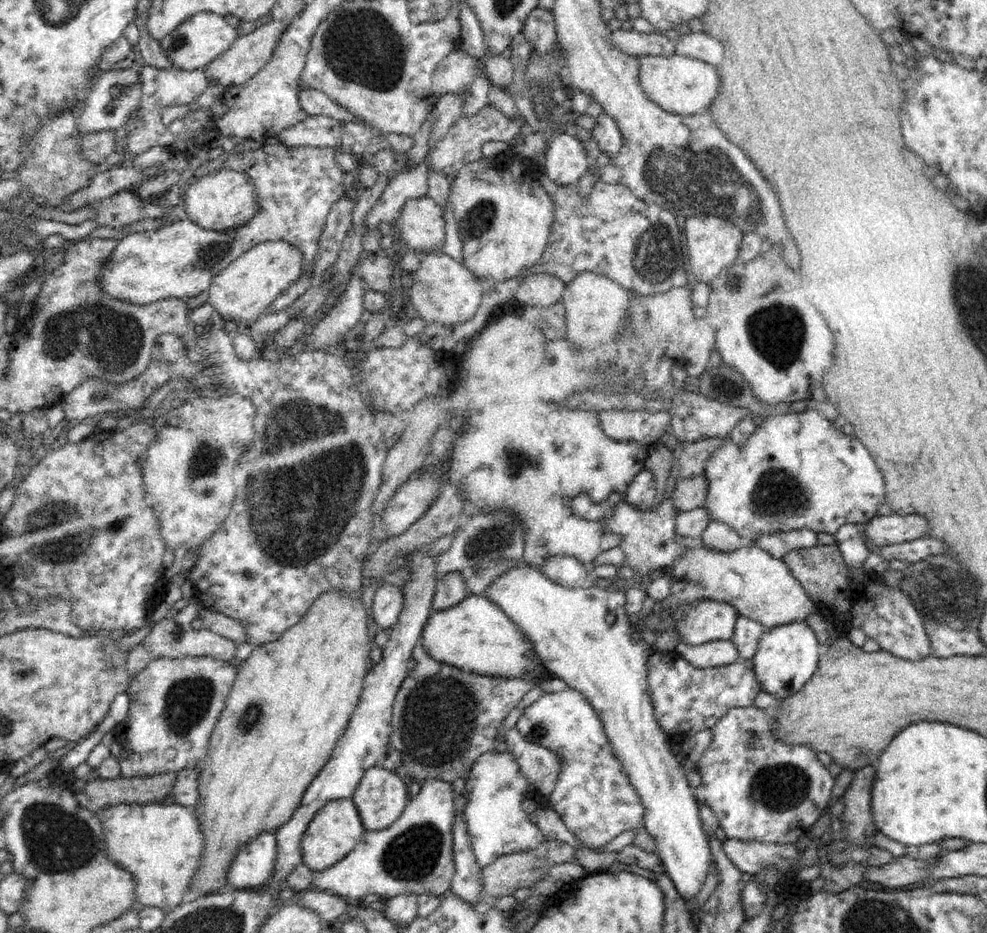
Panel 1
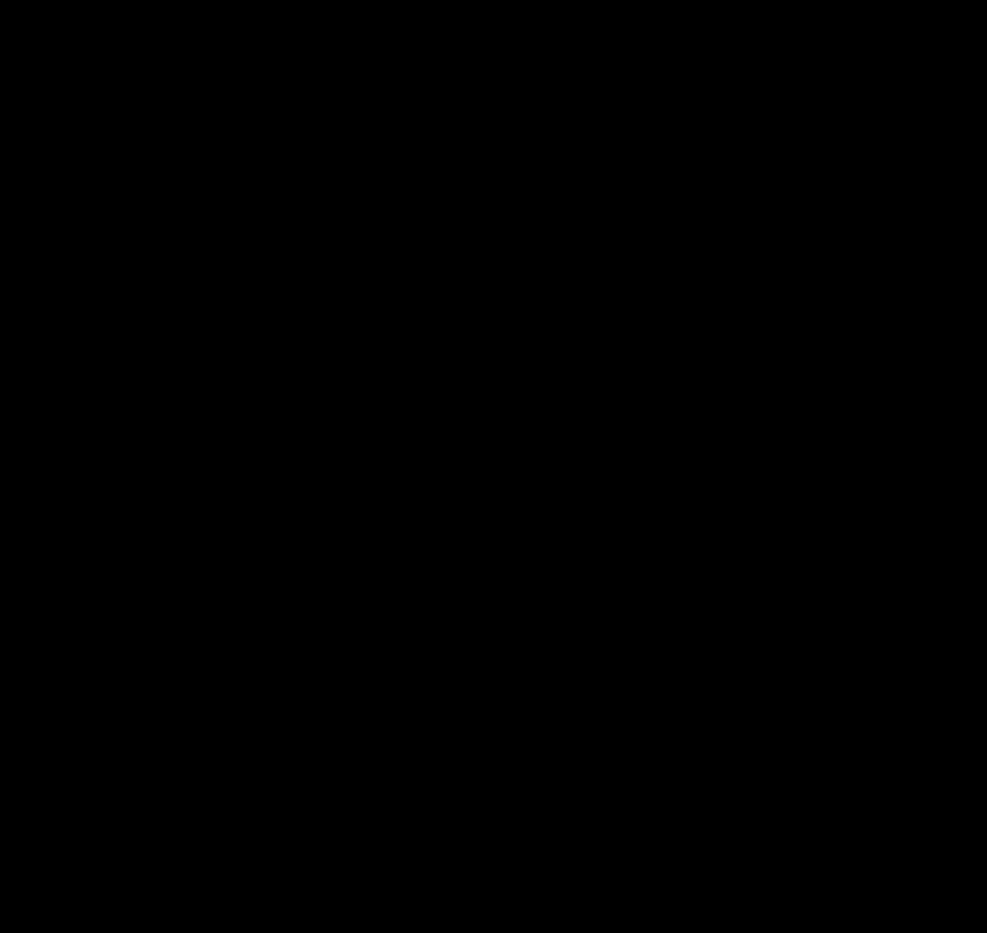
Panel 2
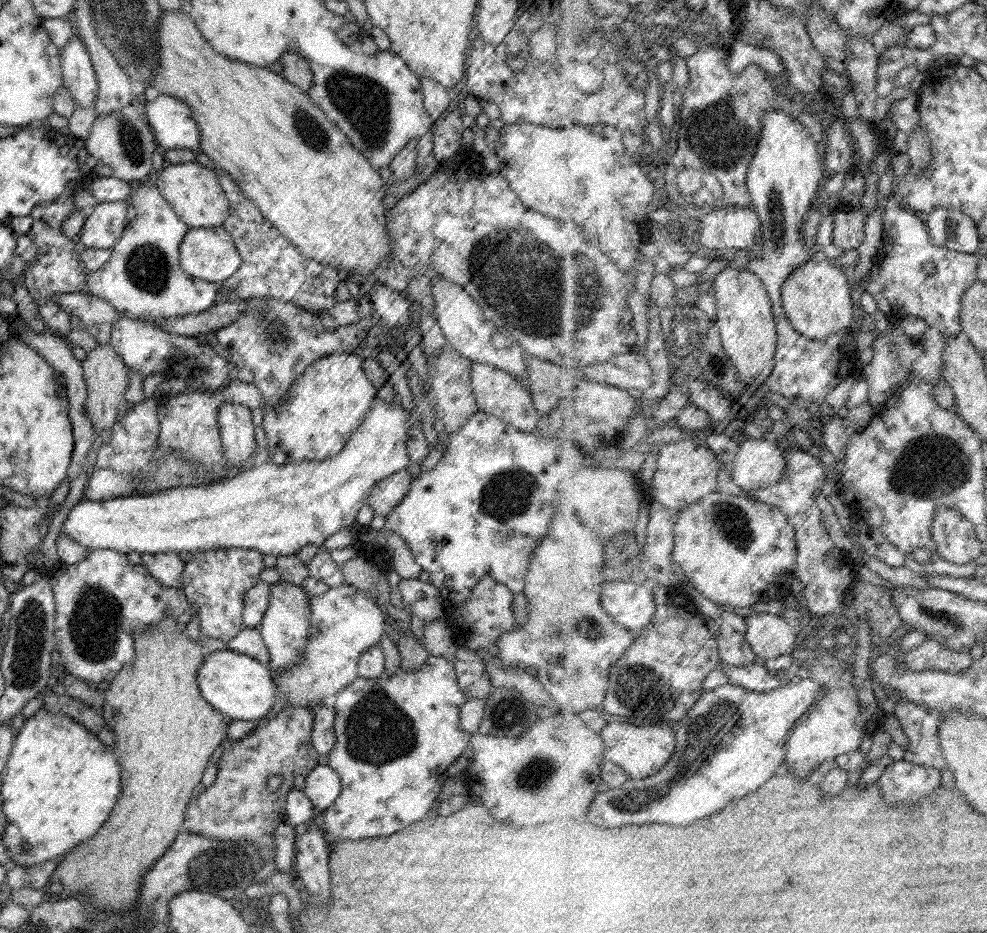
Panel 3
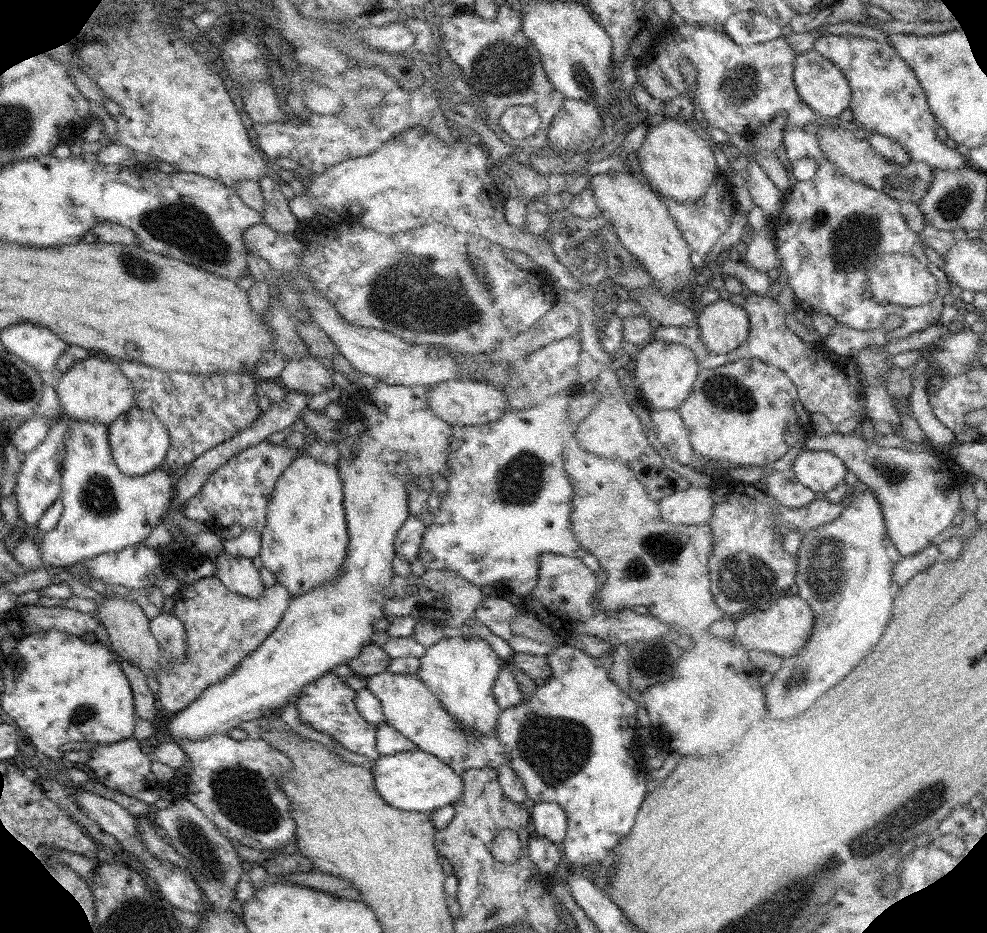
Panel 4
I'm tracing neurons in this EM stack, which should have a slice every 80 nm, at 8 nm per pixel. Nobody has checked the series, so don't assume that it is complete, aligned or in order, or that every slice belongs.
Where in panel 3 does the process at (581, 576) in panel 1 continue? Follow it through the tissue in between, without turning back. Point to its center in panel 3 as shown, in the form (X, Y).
(387, 493)

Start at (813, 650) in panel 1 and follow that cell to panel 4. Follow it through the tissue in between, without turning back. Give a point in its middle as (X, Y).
(416, 781)

